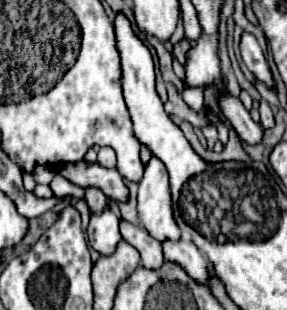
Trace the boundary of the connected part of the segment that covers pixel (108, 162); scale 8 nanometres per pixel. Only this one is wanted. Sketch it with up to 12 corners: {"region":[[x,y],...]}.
{"region":[[112,148],[98,150],[98,164],[104,168],[116,166]]}

